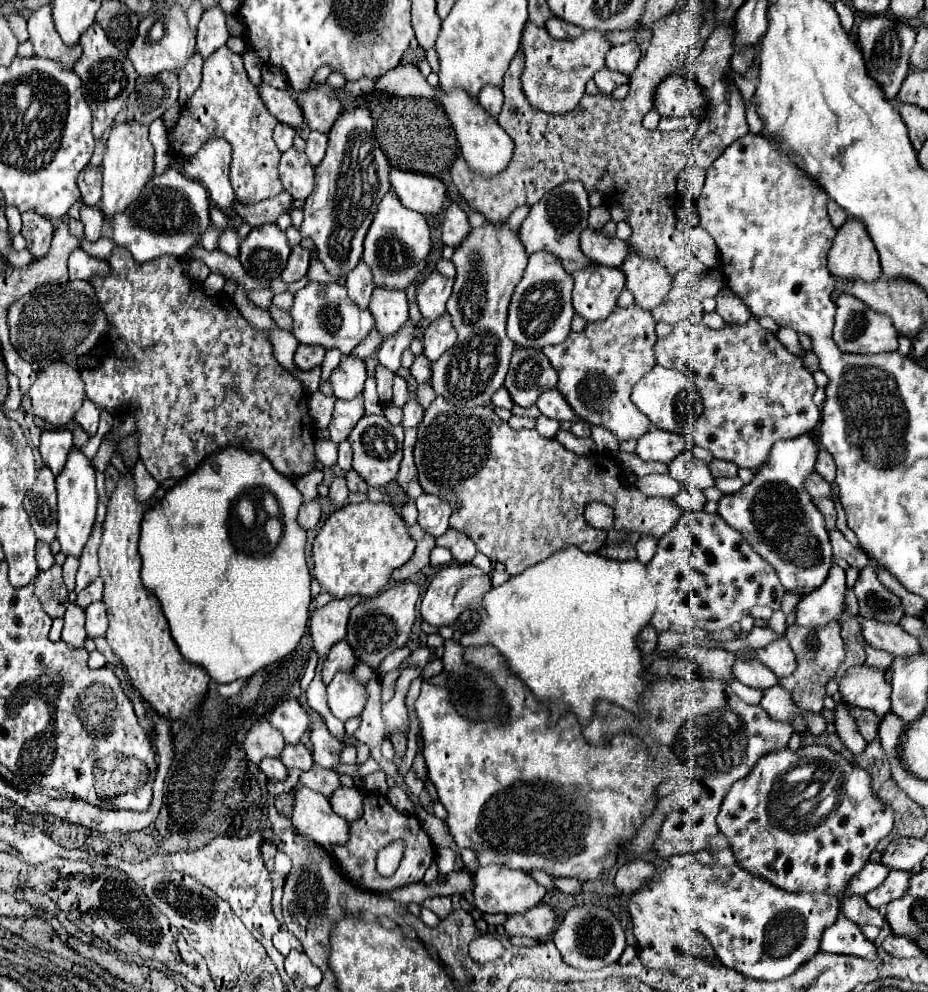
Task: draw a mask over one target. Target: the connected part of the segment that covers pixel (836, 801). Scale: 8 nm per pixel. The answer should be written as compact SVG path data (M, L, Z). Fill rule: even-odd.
M805 746L797 752L785 748L771 752L725 796L717 824L729 840L735 858L755 876L763 876L789 892L825 892L839 894L851 876L855 876L877 842L893 830L893 812L871 790L871 776L847 762L827 746Z

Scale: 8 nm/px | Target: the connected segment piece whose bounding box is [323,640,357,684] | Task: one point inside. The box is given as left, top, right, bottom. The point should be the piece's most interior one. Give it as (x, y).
(340, 658)

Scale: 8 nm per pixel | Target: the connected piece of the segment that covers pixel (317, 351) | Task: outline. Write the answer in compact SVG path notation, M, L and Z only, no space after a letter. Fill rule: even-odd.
M299 346L295 352L295 364L301 370L311 370L323 362L325 350L319 346Z

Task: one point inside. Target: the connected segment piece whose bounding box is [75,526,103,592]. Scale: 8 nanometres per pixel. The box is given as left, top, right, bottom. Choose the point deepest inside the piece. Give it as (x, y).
(88, 570)

